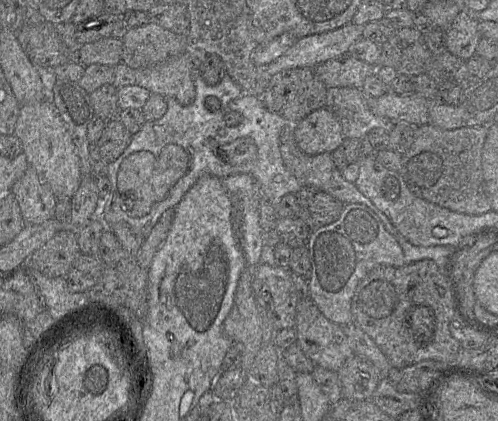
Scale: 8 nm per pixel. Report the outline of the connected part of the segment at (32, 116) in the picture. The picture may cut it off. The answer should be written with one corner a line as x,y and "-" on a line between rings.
51,100
21,105
13,133
22,144
27,162
50,187
56,198
72,198
82,179
80,160
67,125

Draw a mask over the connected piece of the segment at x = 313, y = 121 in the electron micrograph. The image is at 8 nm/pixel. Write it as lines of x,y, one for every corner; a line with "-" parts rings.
328,108
294,124
294,135
297,146
308,155
332,153
345,139
340,121

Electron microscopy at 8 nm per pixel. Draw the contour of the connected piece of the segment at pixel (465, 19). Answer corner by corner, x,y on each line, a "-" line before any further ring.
467,9
461,10
446,32
446,49
456,57
467,61
476,54
481,38
479,19

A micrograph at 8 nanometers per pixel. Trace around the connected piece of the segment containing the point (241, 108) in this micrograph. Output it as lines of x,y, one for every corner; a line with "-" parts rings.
243,93
240,97
231,101
228,105
228,110
238,111
239,113
241,113
242,122
236,127
229,127
225,124
225,129
218,129
218,131
216,132
216,141
220,143
222,159
229,160
229,154
235,154
237,152
237,149
233,150
233,152
222,150
222,148
224,148
226,145
233,143
239,138
251,138
258,149
257,159
254,161
246,162
245,164
236,164
241,165
240,173
251,175
255,179
261,193
267,197
268,201
273,206
276,206
285,195
295,195
301,189
302,185
297,180
297,178
286,168
280,150
280,134
281,131
289,125
289,122
279,115
270,112
265,107
262,99
255,96
253,93

